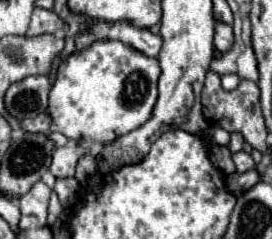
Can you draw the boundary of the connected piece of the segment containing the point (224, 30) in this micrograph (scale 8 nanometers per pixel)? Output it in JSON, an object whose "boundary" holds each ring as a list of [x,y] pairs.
{"boundary":[[[217,21],[215,23],[215,37],[213,37],[213,45],[217,51],[229,51],[233,45],[233,29],[227,23]]]}

